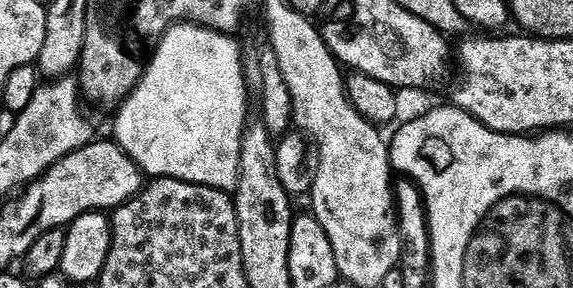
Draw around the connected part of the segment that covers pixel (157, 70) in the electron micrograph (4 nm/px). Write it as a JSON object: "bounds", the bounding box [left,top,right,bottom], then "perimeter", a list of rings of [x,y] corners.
{"bounds":[115,23,251,193],"perimeter":[[[178,23],[172,27],[170,27],[169,32],[164,35],[160,39],[160,41],[156,44],[155,50],[157,52],[152,52],[151,58],[148,60],[145,75],[141,79],[140,83],[138,83],[137,88],[129,94],[128,99],[125,100],[124,103],[120,104],[119,110],[116,112],[117,115],[117,136],[115,136],[115,142],[118,146],[122,147],[122,149],[127,152],[131,156],[134,161],[137,162],[137,166],[141,168],[142,172],[146,176],[149,177],[160,177],[162,179],[182,179],[183,181],[187,181],[188,183],[198,183],[199,185],[203,185],[204,187],[213,187],[216,191],[224,191],[226,193],[236,192],[237,189],[237,178],[239,177],[240,169],[240,161],[241,161],[241,139],[245,135],[245,129],[247,126],[247,118],[245,119],[245,114],[249,111],[249,98],[251,98],[251,92],[248,87],[245,86],[245,72],[243,70],[243,47],[242,44],[237,44],[232,34],[223,32],[223,31],[212,31],[210,27],[199,27],[195,23]]]}

